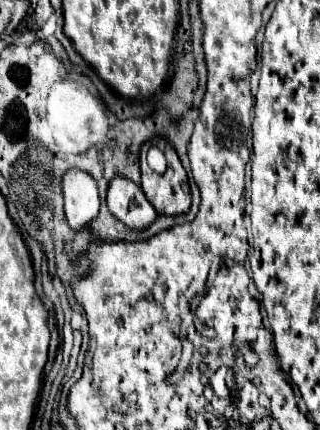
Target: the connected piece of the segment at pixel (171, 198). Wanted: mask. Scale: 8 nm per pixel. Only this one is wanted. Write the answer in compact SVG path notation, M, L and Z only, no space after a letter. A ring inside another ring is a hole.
M153 137L141 147L141 189L147 195L149 203L157 209L157 213L165 215L181 215L189 211L191 205L191 195L189 195L189 183L187 183L187 173L177 157L175 147L161 139ZM149 147L157 147L165 153L167 157L167 171L165 175L155 173L147 165L147 151Z

